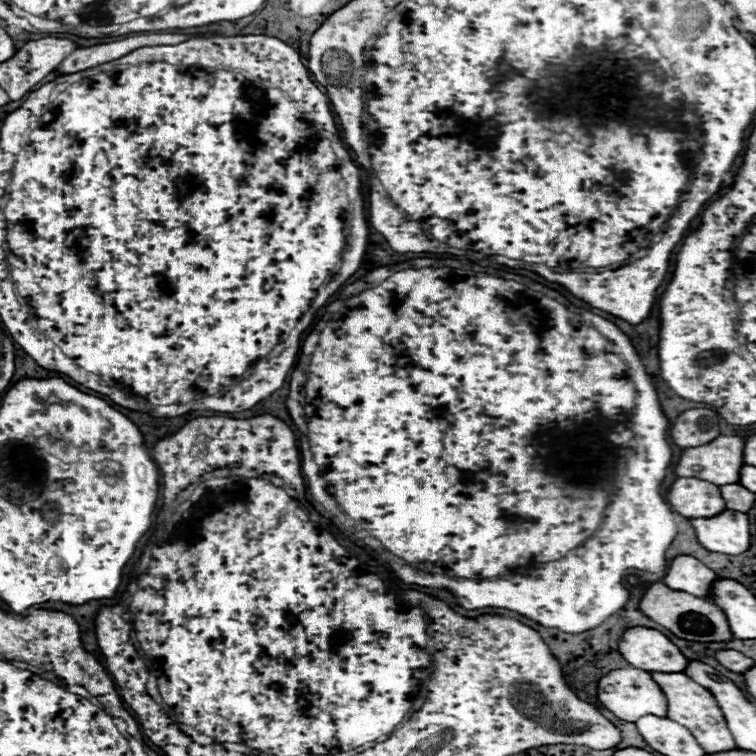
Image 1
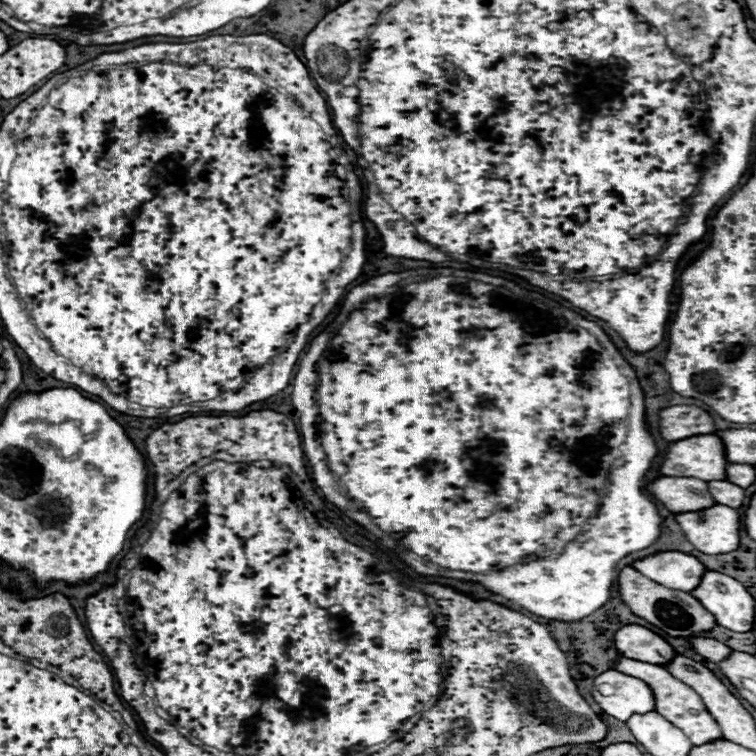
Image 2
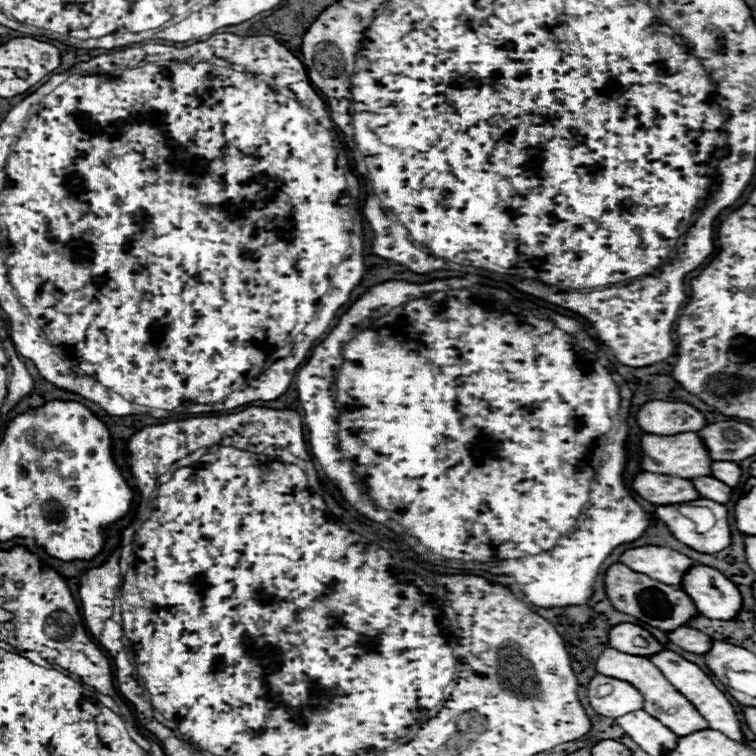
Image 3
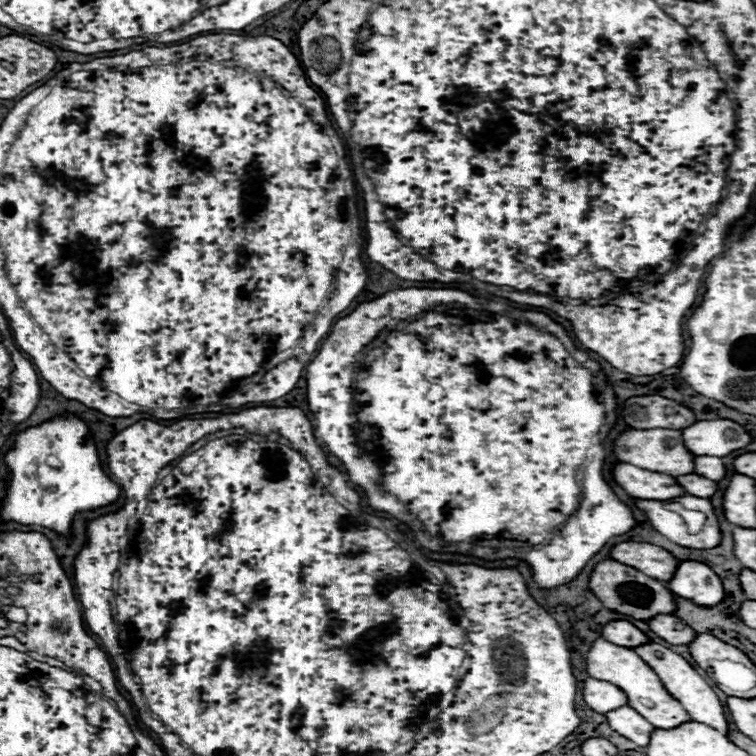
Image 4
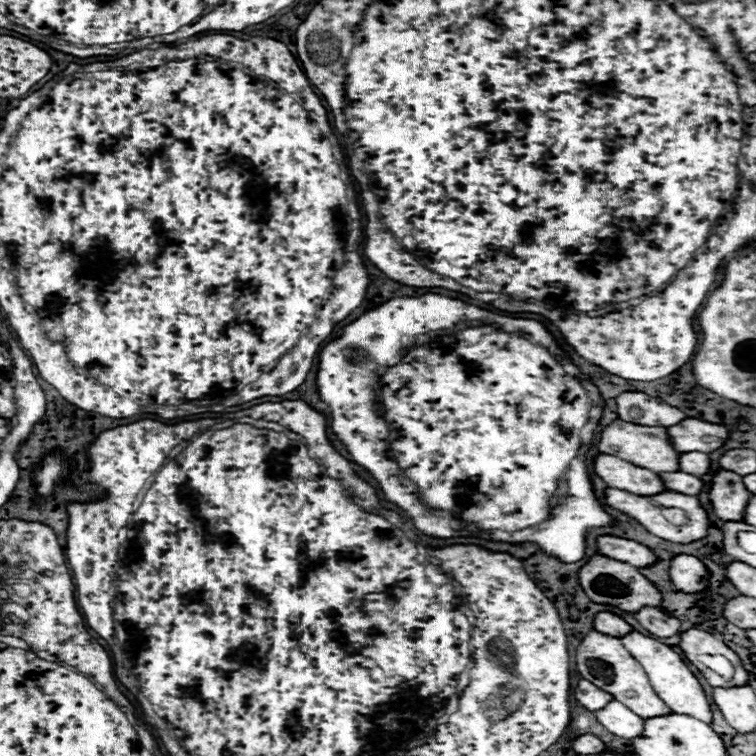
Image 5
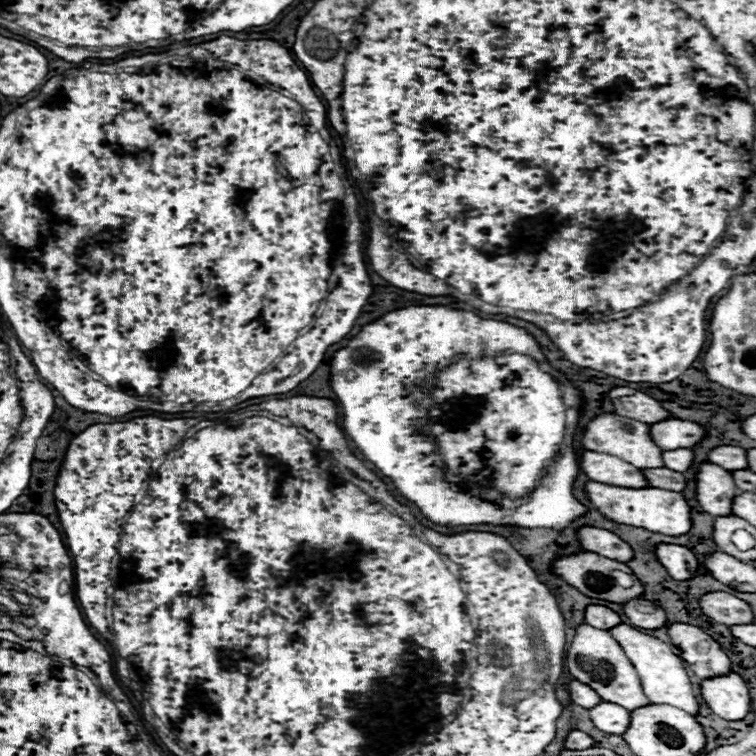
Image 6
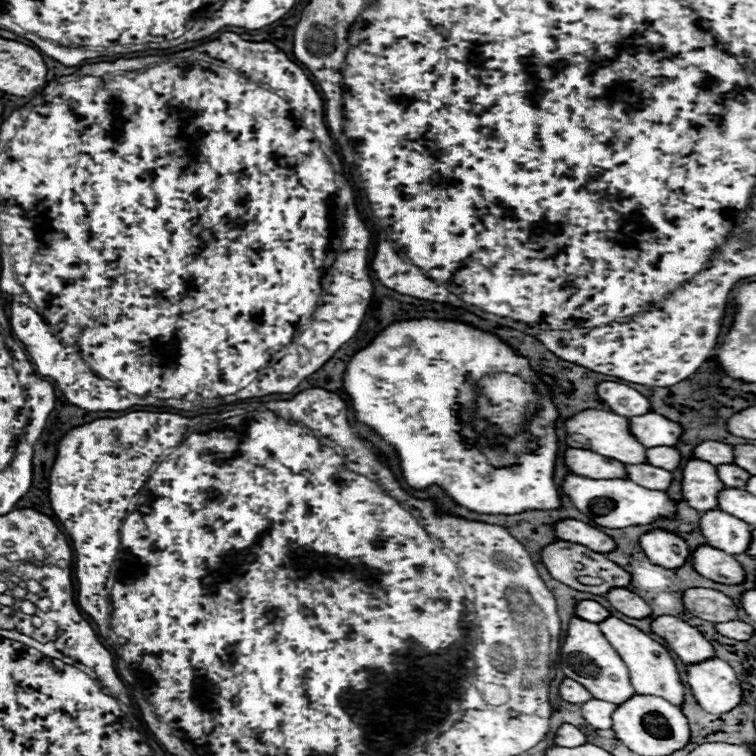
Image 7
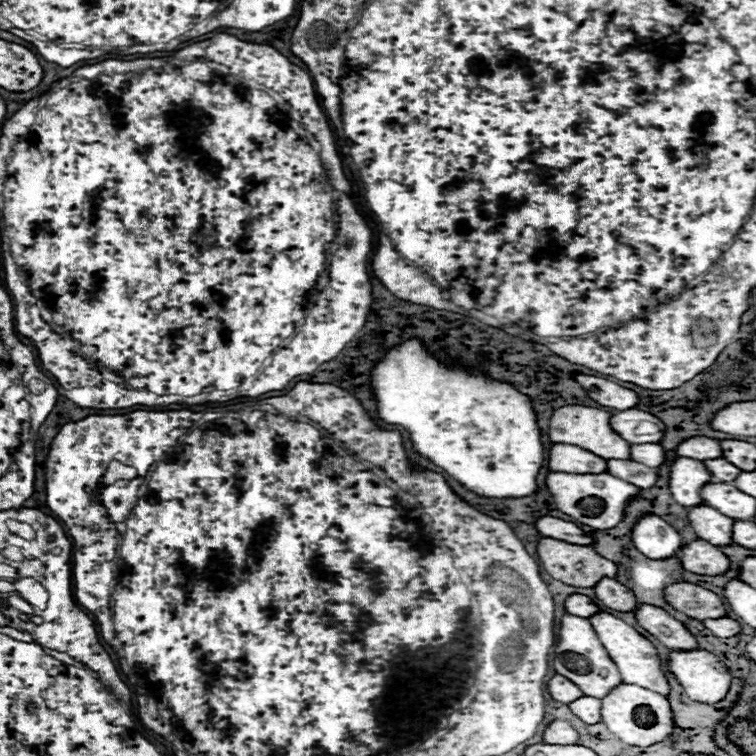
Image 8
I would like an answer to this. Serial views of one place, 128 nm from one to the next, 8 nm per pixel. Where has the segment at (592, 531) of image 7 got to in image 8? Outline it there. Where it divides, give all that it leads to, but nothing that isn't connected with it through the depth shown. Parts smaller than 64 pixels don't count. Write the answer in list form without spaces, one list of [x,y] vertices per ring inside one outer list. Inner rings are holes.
[[[542,516],[540,520],[536,520],[536,528],[542,536],[548,536],[548,538],[556,538],[556,540],[564,540],[580,546],[594,544],[594,538],[588,532],[584,532],[576,522],[566,522],[554,516]]]

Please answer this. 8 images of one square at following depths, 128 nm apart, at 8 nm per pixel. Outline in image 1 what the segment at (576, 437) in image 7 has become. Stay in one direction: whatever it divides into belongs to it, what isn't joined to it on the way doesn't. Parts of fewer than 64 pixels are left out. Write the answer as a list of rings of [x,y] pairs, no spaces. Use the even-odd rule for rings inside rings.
[[[720,436],[718,440],[684,450],[676,474],[682,478],[700,478],[716,486],[740,484],[744,442],[738,436]]]

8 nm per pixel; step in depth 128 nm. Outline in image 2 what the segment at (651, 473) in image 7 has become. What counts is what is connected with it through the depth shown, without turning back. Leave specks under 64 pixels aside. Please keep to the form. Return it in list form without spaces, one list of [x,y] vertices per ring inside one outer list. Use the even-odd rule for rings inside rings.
[[[714,480],[714,482],[708,482],[708,486],[710,486],[710,494],[716,504],[724,504],[724,506],[730,506],[736,510],[742,506],[744,488],[734,486],[728,480]]]

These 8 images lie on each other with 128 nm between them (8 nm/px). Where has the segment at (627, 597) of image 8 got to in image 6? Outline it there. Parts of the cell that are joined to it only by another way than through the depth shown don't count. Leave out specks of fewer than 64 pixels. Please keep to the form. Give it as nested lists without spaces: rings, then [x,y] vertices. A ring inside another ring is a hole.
[[[636,598],[634,602],[628,602],[624,606],[626,616],[630,618],[630,622],[636,628],[648,628],[648,630],[656,630],[656,628],[666,628],[668,626],[668,618],[664,614],[664,610],[648,600]]]

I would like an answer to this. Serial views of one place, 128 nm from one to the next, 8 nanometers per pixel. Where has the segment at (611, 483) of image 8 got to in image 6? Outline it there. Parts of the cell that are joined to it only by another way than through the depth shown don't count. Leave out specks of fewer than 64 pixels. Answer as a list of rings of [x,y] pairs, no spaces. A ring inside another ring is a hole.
[[[588,482],[586,492],[590,502],[610,520],[644,528],[656,534],[664,536],[682,536],[692,530],[690,520],[690,506],[686,498],[680,492],[670,492],[662,488],[620,488],[620,486],[608,486],[600,482]]]

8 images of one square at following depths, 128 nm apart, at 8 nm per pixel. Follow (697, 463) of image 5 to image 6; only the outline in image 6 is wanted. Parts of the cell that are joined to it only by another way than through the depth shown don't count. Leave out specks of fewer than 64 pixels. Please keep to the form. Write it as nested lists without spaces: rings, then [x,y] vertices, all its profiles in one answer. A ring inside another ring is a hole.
[[[668,450],[664,452],[664,466],[670,470],[686,472],[692,466],[694,452],[692,450]]]

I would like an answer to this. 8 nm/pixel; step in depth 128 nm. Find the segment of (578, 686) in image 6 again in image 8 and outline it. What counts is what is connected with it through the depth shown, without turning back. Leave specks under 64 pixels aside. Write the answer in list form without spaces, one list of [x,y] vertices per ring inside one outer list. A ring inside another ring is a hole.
[[[556,674],[556,676],[548,682],[548,690],[550,690],[550,696],[552,696],[554,700],[564,702],[564,704],[570,704],[570,702],[578,700],[580,696],[584,696],[582,690],[580,690],[574,682],[570,682],[568,678],[564,678],[564,676],[560,676],[560,674]]]

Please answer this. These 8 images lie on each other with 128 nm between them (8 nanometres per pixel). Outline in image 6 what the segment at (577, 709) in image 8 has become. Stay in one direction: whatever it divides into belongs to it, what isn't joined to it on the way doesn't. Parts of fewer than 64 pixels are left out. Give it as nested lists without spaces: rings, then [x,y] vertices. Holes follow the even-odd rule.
[[[600,702],[598,706],[590,708],[590,720],[598,730],[622,736],[630,726],[630,712],[614,702]]]

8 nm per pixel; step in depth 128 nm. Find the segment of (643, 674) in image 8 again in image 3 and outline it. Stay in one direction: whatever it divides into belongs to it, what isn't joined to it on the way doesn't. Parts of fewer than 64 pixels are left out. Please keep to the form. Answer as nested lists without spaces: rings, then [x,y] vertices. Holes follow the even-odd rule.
[[[662,650],[662,654],[654,654],[654,658],[650,658],[650,660],[654,662],[654,666],[660,668],[660,672],[666,676],[666,680],[668,680],[678,692],[682,692],[682,694],[694,704],[694,708],[696,708],[700,714],[704,714],[704,718],[706,718],[706,722],[710,724],[712,730],[722,732],[724,736],[728,736],[728,738],[734,740],[734,742],[740,742],[740,744],[746,742],[746,738],[744,738],[744,734],[742,734],[742,728],[740,728],[740,720],[738,720],[738,716],[736,716],[736,712],[734,712],[734,706],[730,704],[730,700],[726,698],[726,694],[716,688],[716,684],[710,680],[710,676],[702,672],[702,668],[698,668],[696,664],[688,662],[686,658],[678,656],[678,654],[672,652],[672,650]]]

